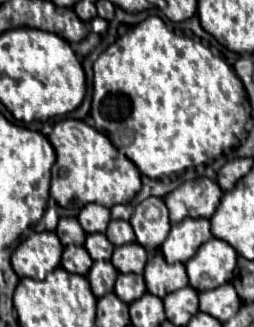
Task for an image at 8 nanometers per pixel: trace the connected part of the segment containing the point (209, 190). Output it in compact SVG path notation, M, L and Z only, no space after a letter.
M202 176L180 184L176 190L164 196L164 202L170 210L170 222L180 222L184 218L210 218L220 202L222 188Z

